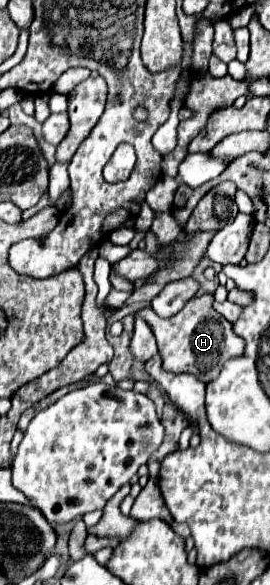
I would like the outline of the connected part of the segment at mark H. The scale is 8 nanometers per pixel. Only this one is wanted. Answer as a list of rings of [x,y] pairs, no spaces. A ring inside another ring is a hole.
[[[213,294],[195,296],[183,310],[179,310],[171,318],[157,316],[153,308],[141,308],[135,312],[135,318],[143,318],[157,338],[163,370],[173,374],[191,372],[197,380],[209,384],[211,380],[215,380],[215,376],[219,376],[227,360],[243,354],[243,340],[235,336],[233,324],[229,320],[223,320],[223,316],[215,312],[213,302]]]

